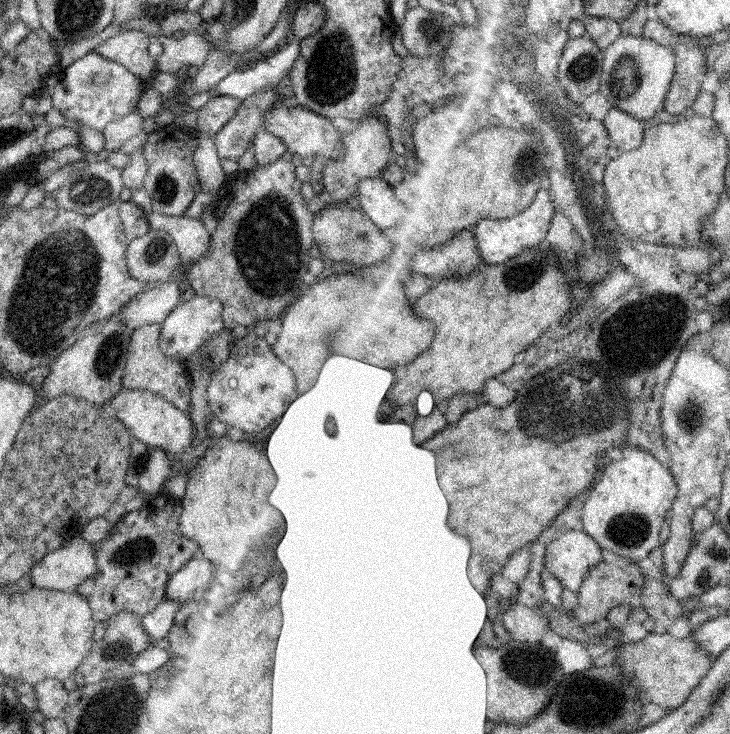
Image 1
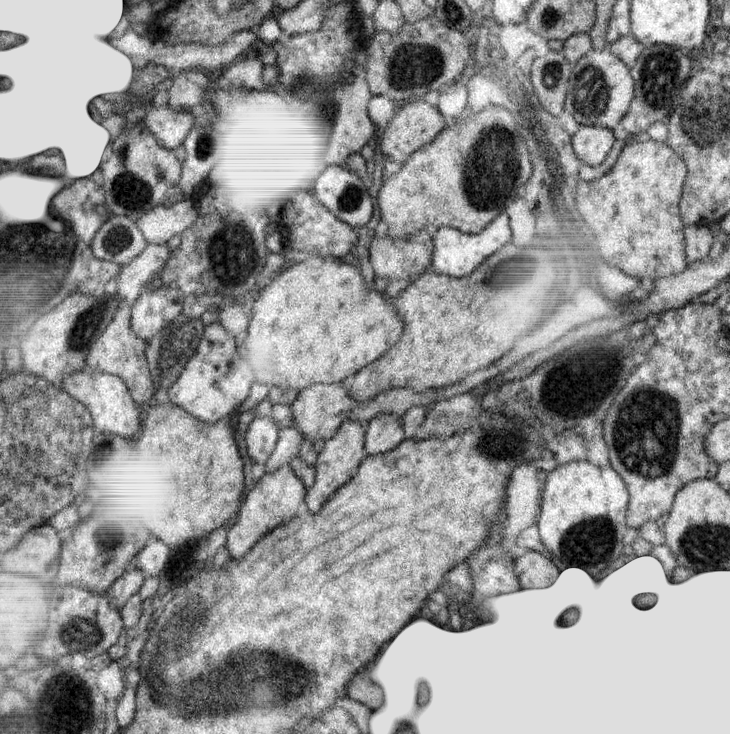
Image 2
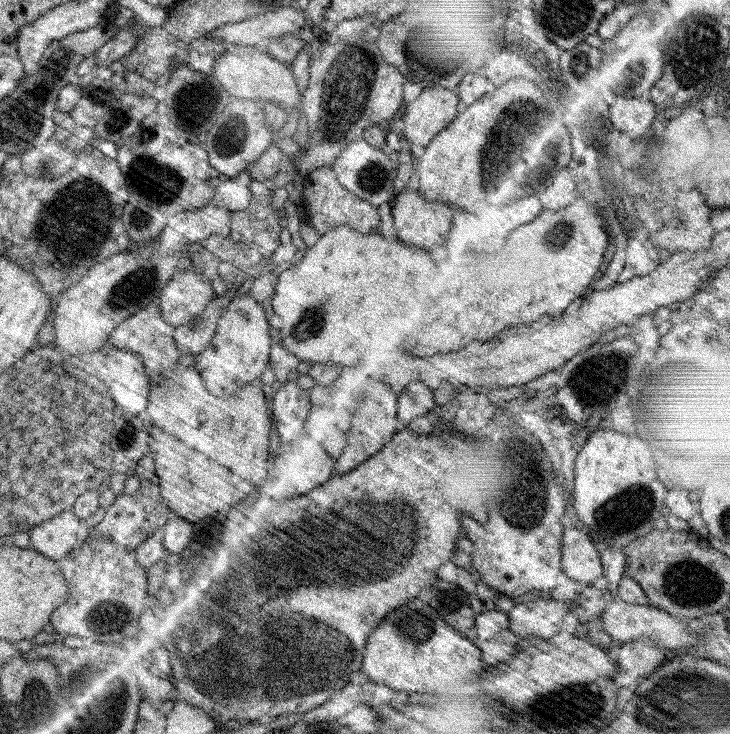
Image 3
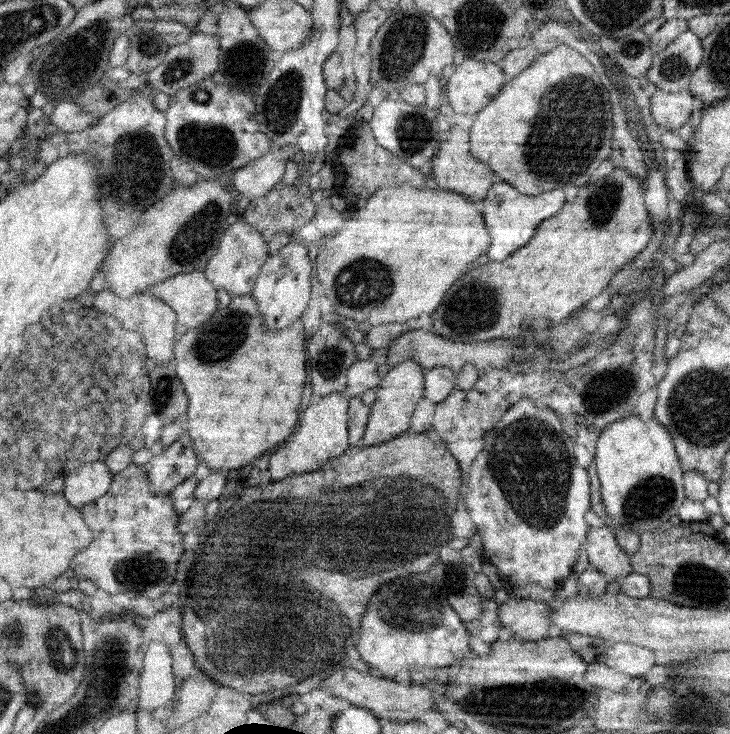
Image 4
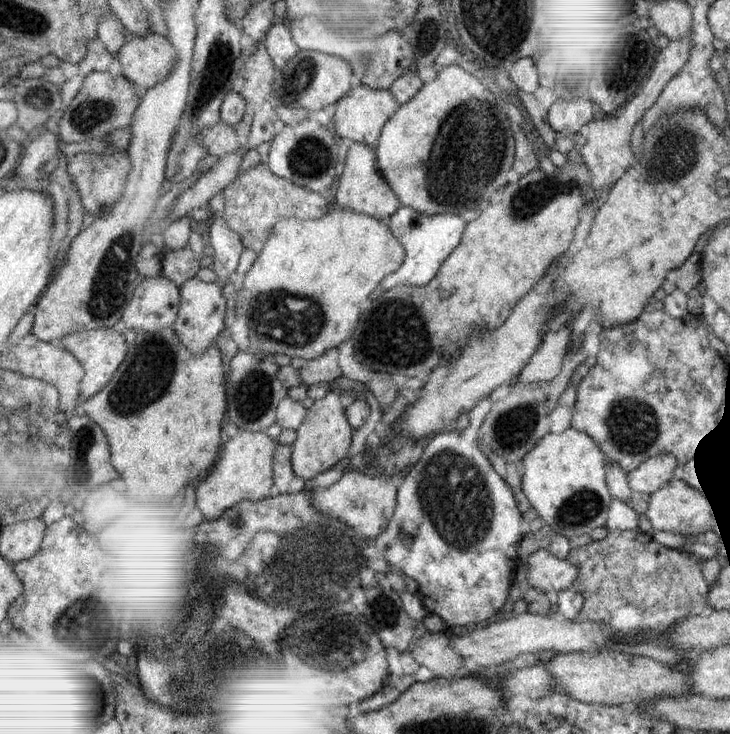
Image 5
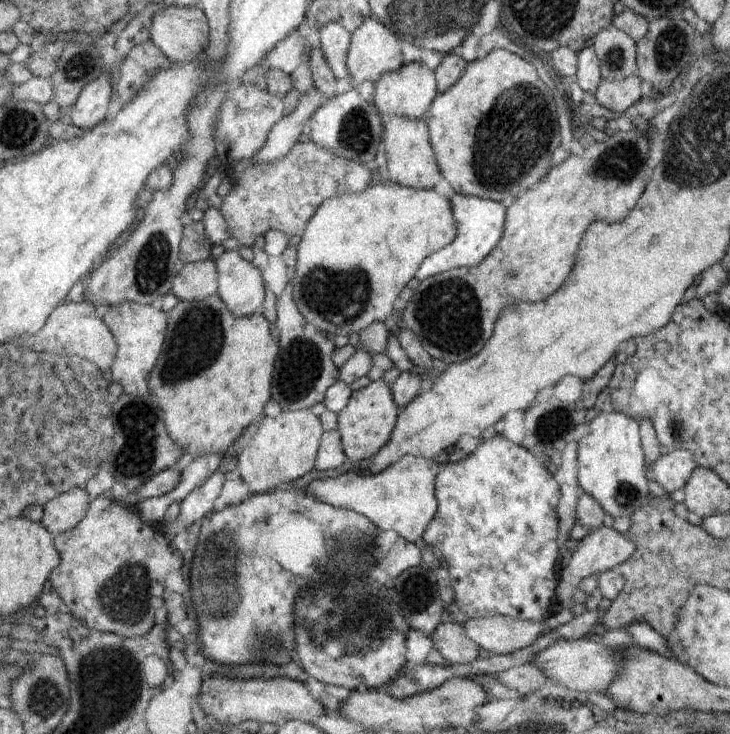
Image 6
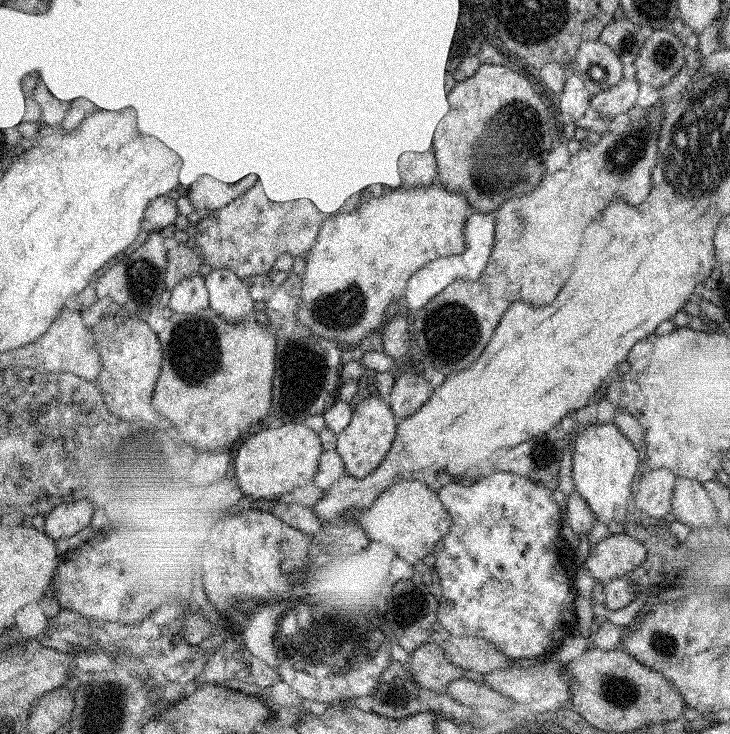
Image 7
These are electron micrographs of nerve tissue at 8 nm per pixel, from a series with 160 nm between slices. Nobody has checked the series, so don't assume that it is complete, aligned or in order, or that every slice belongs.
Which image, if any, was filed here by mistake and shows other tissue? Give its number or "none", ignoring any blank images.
none

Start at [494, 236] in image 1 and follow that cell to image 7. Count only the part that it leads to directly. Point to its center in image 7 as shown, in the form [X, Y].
[435, 276]

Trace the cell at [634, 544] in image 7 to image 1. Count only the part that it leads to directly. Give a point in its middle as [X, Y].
[569, 559]

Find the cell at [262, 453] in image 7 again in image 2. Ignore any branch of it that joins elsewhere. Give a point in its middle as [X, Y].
[276, 500]

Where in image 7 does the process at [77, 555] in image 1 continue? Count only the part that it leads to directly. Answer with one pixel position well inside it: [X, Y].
[70, 518]

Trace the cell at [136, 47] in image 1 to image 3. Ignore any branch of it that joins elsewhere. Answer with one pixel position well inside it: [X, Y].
[72, 18]

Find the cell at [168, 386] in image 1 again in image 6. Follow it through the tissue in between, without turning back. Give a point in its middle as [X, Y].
[140, 330]

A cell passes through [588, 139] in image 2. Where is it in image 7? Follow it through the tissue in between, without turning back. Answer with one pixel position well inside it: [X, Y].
[624, 96]

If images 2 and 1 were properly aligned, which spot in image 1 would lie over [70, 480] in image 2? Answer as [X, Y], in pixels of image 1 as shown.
[108, 488]

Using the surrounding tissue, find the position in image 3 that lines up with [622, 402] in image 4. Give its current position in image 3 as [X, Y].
[596, 405]

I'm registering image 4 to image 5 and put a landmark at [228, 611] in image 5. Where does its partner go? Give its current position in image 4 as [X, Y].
[291, 565]

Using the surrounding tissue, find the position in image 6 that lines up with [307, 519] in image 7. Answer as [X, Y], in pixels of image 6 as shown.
[306, 500]

